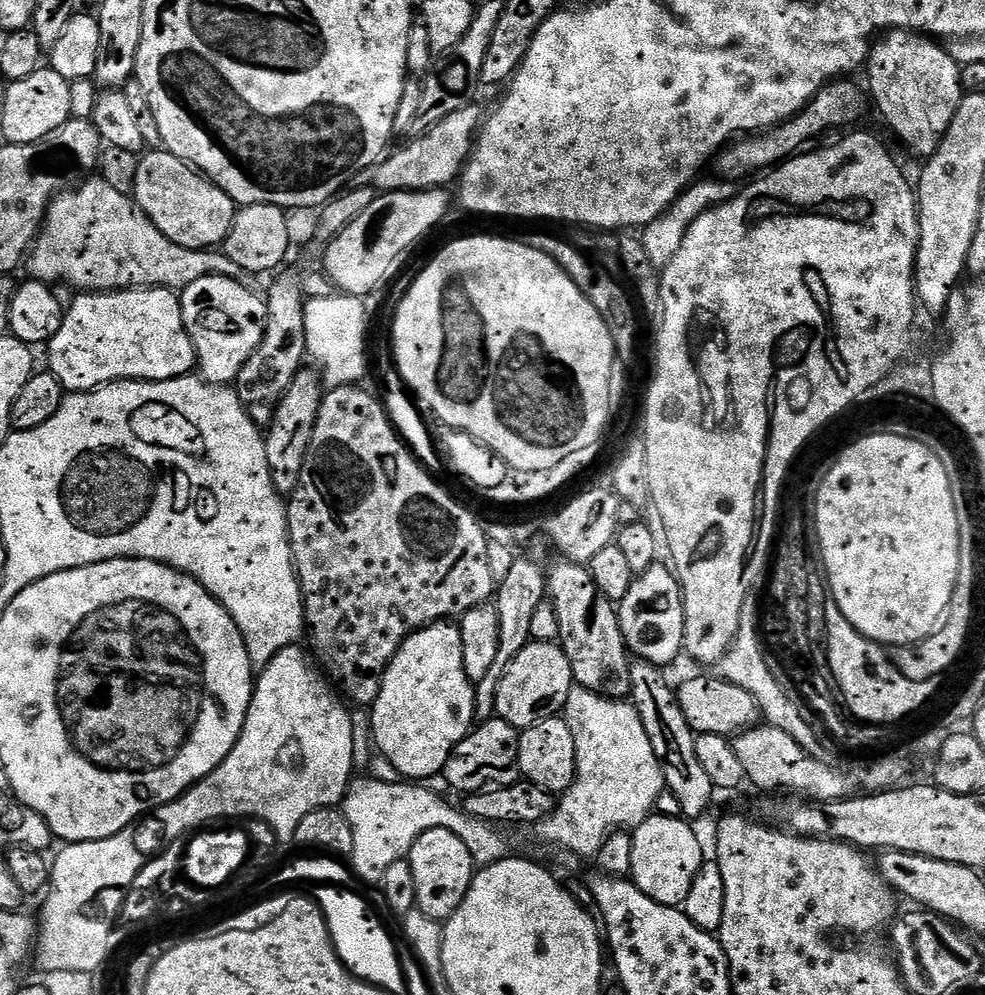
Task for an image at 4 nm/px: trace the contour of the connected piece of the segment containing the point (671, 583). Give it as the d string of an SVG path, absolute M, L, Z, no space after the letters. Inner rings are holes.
M657 562L639 573L630 586L630 594L618 601L620 625L629 653L635 659L650 662L661 670L667 669L667 664L674 663L684 652L684 593L680 590L675 571L667 563L664 564Z

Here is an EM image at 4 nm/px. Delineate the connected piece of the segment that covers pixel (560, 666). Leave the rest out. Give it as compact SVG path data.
M530 642L518 654L518 658L510 662L506 674L500 679L496 716L512 724L517 730L529 728L543 720L559 717L563 713L564 703L573 687L570 662L559 643Z

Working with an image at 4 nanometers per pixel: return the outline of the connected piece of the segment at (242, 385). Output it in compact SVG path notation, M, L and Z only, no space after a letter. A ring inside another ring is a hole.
M280 280L271 288L272 285L266 292L268 321L264 341L258 350L254 350L254 354L250 354L250 362L246 362L234 385L249 418L261 430L271 425L276 416L276 407L282 402L286 390L290 390L297 374L305 367L308 356L304 317L306 297L303 287L297 281L295 284L292 280Z

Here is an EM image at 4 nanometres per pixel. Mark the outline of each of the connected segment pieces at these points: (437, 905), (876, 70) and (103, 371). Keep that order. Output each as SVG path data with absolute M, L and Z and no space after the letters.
M426 830L426 834L414 842L406 859L410 862L410 870L414 870L414 886L418 890L416 903L422 914L426 914L426 918L446 922L458 906L462 906L462 898L466 898L472 885L474 865L470 850L466 850L466 842L450 830Z
M893 30L873 43L867 72L871 103L876 103L893 134L916 156L935 154L962 102L961 65L935 39L919 32Z
M124 288L120 292L85 292L77 295L77 300L67 305L64 313L62 326L58 326L58 334L48 341L46 351L48 351L47 371L51 372L54 378L63 386L65 393L92 392L95 388L100 388L104 384L113 384L116 380L173 380L179 376L189 375L197 367L196 351L190 342L190 334L184 325L182 318L182 306L180 297L170 288Z

